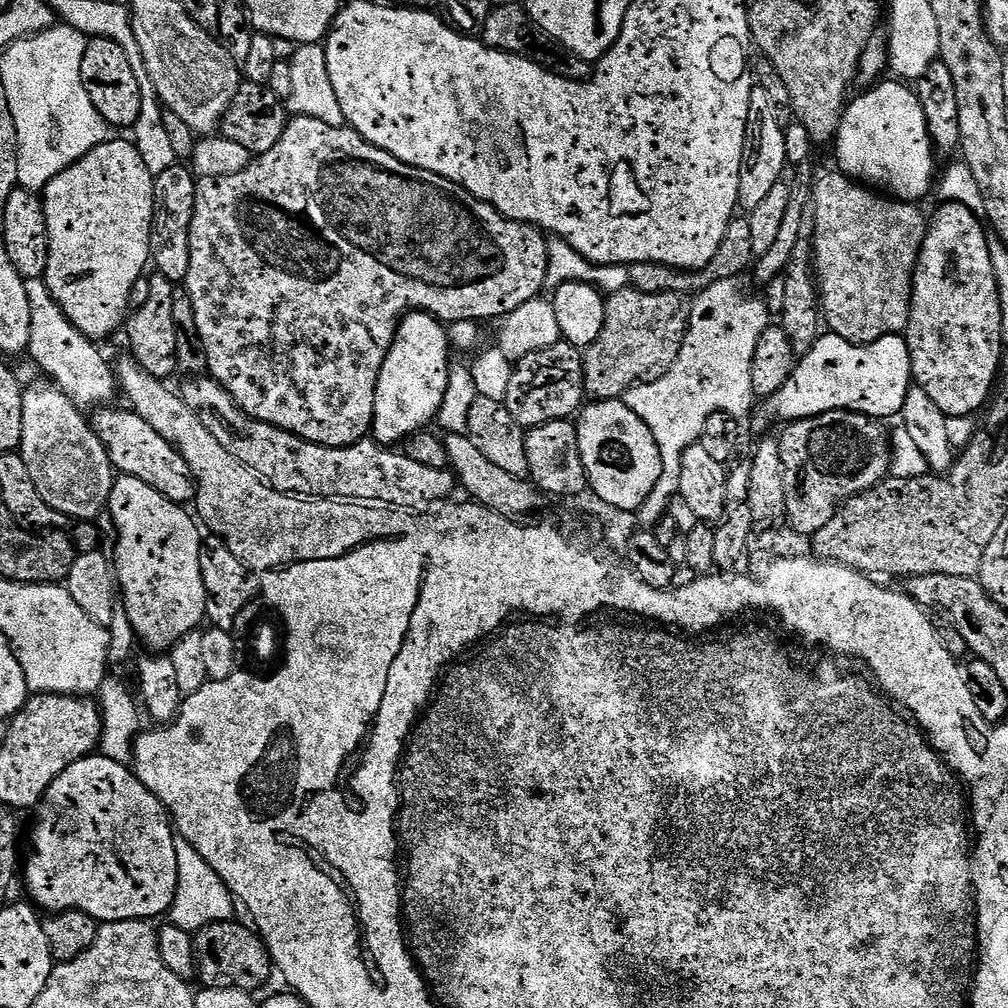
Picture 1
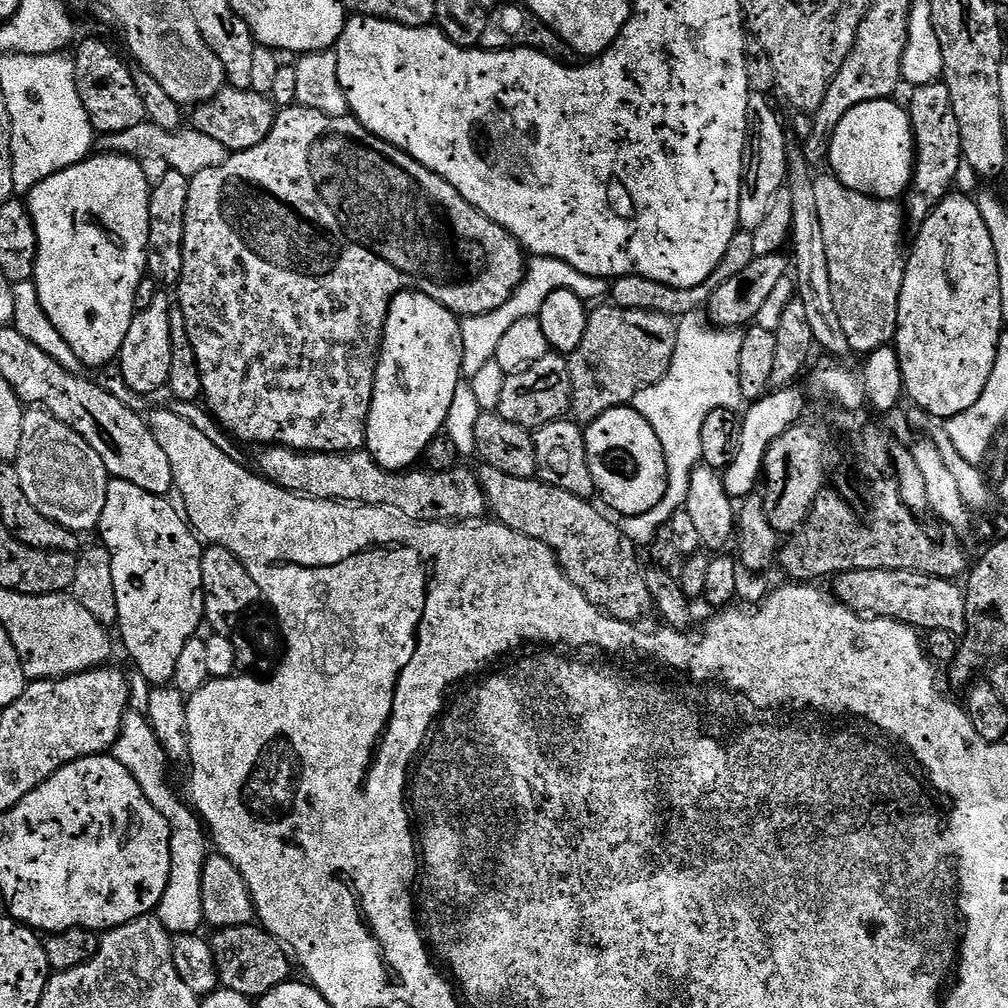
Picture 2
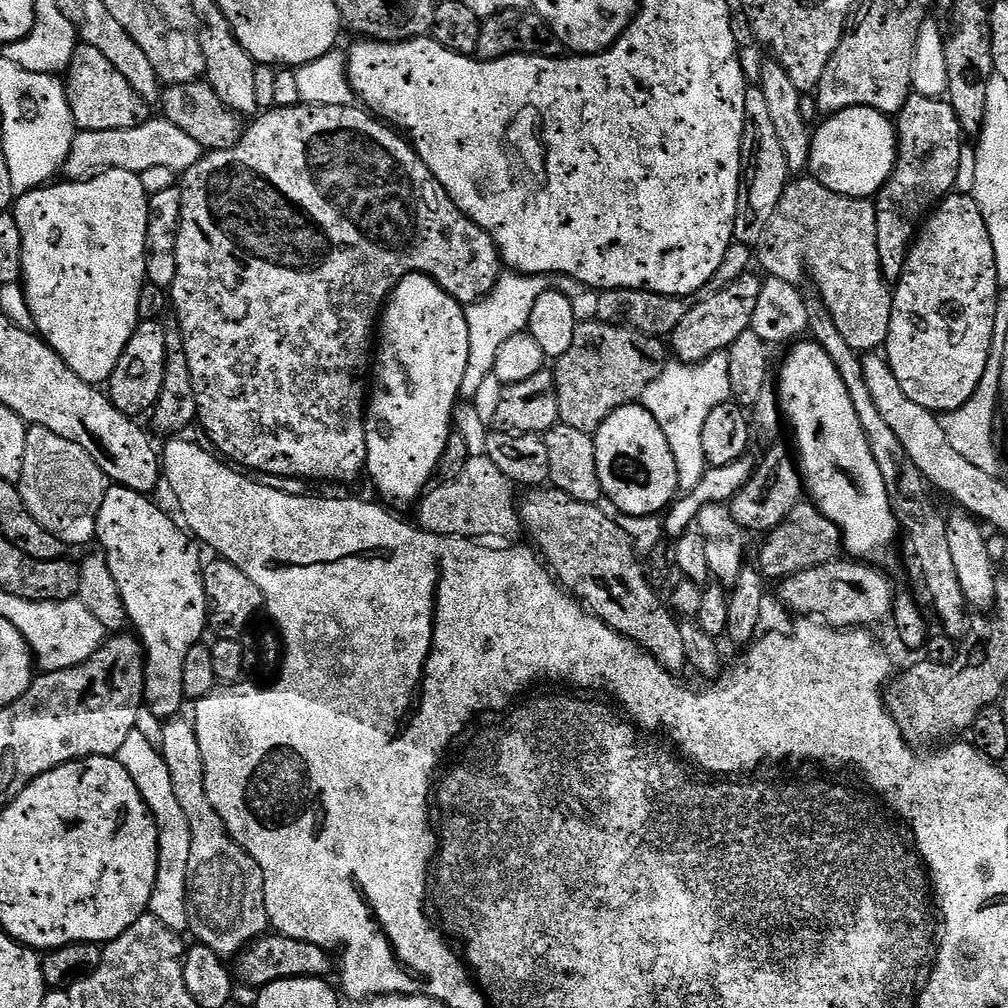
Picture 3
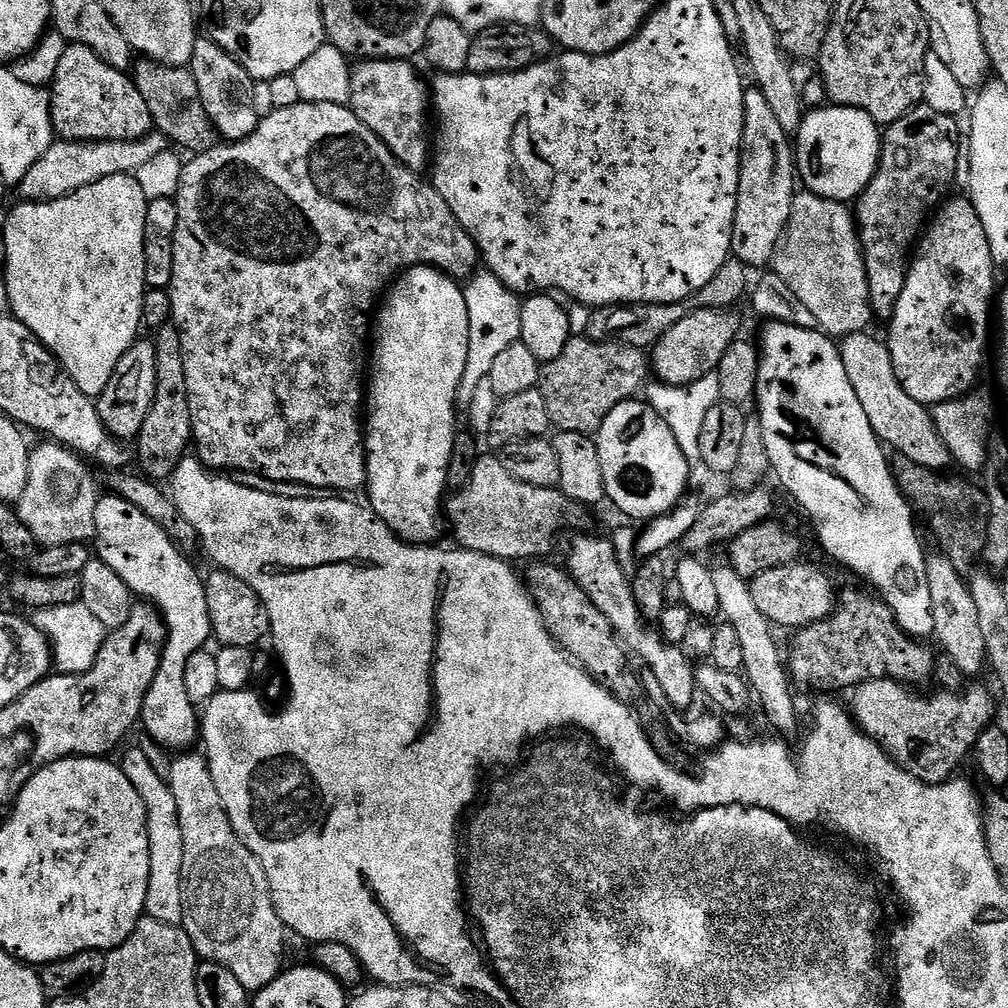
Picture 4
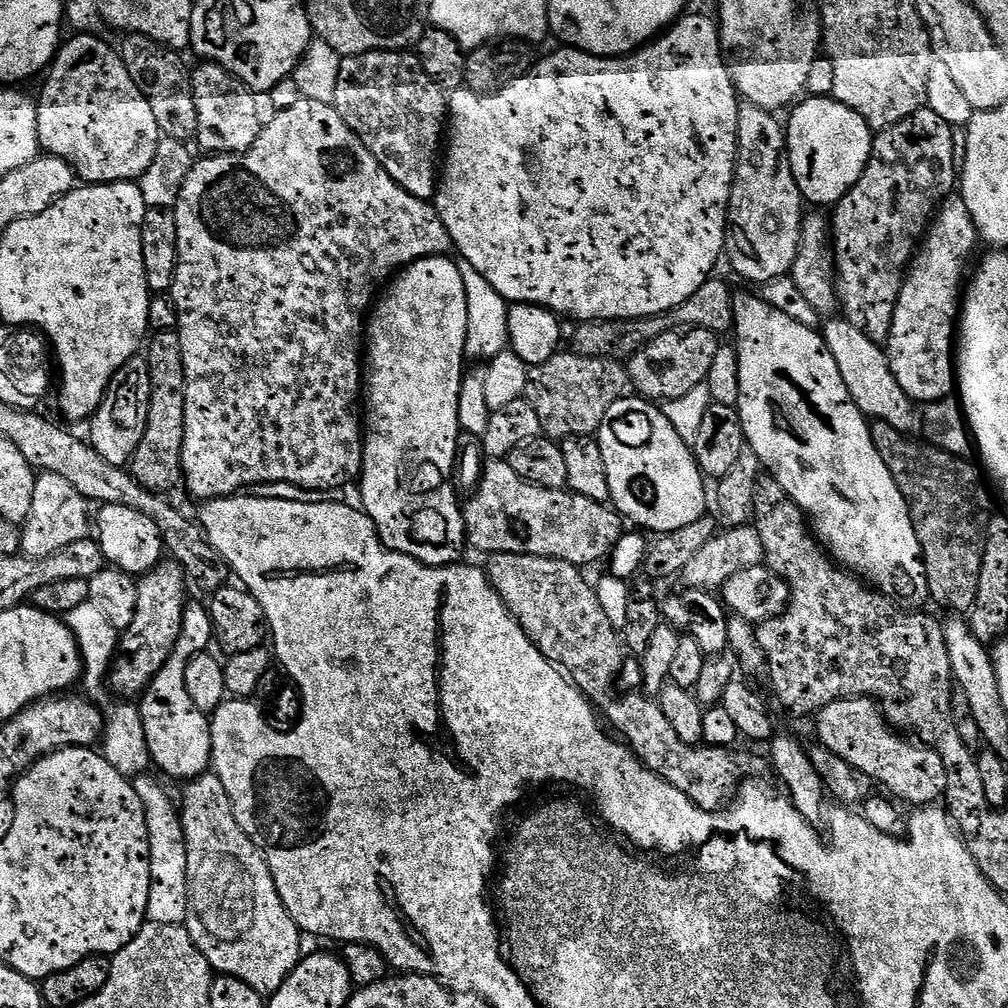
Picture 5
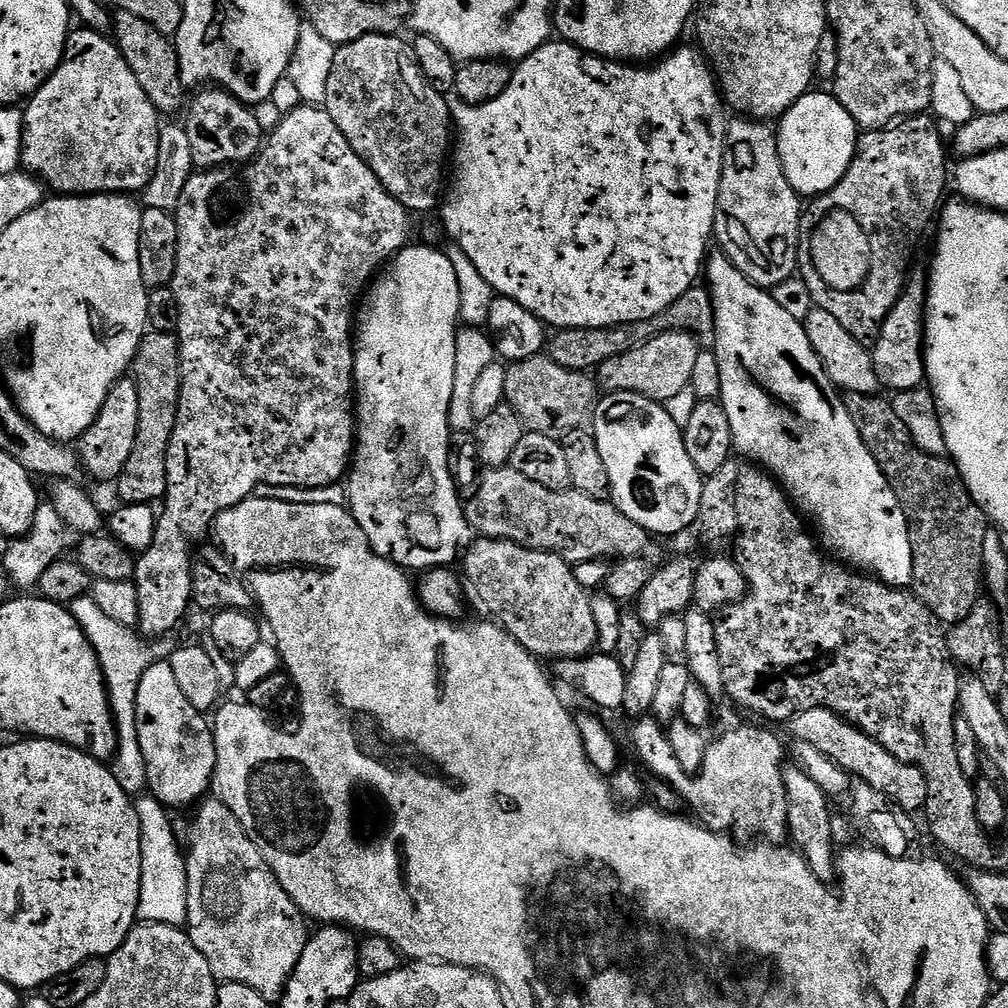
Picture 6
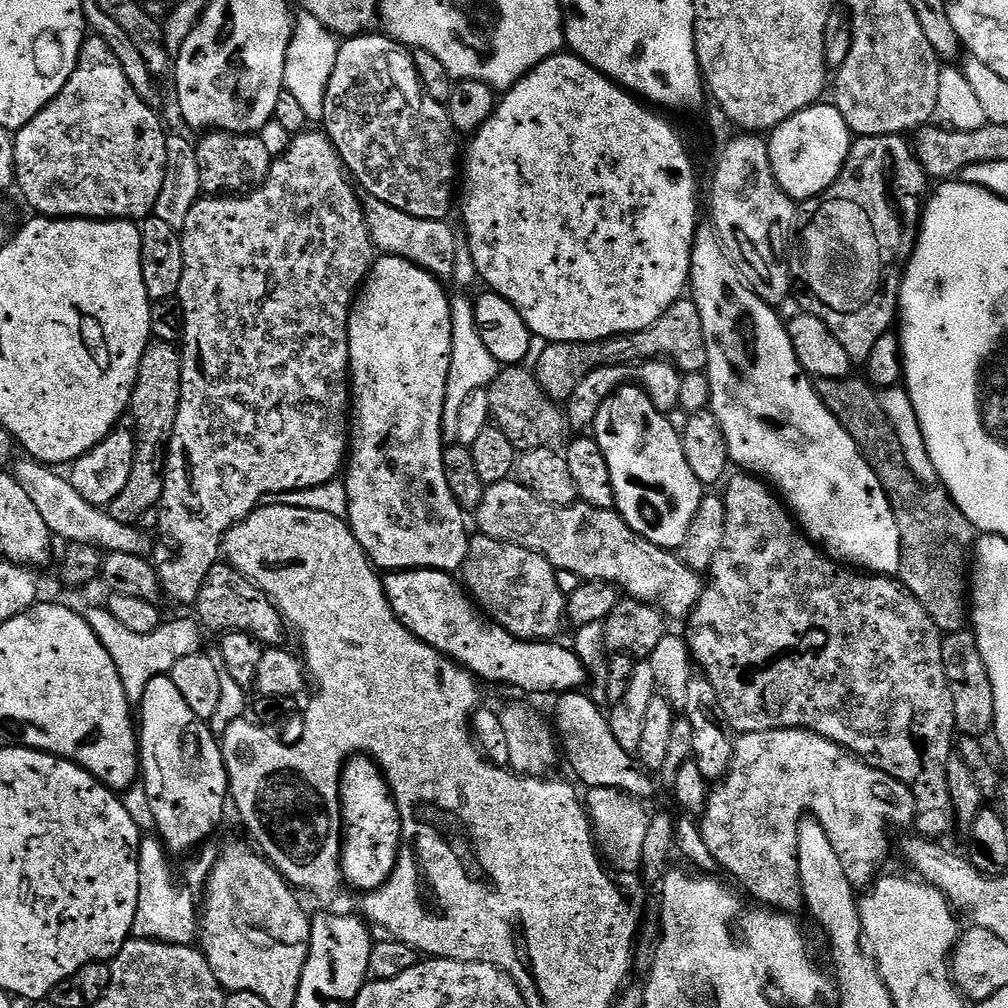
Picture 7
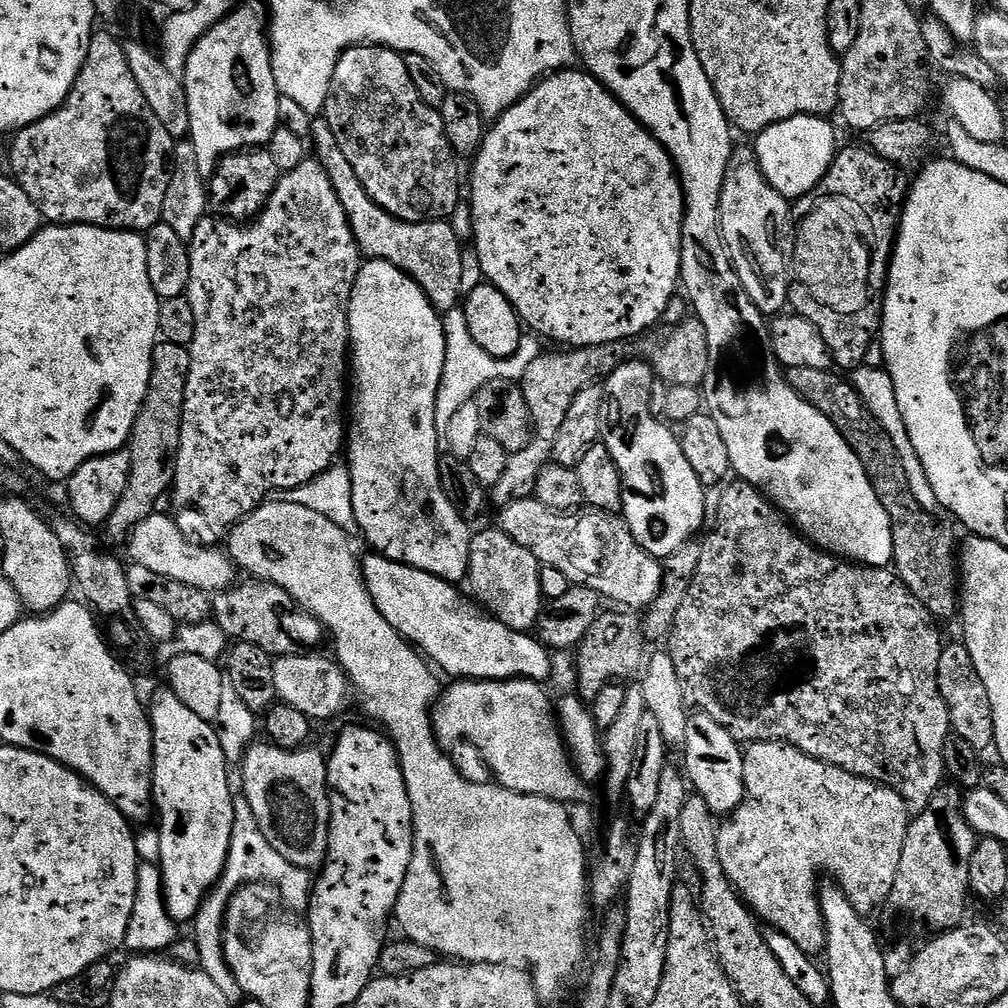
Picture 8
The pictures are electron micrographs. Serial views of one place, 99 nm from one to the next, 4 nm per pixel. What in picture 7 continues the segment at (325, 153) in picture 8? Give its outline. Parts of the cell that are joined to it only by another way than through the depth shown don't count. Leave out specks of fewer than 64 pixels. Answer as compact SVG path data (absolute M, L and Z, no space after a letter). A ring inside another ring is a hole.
M370 195L363 197L362 207L364 209L364 215L368 218L370 238L381 253L390 256L402 256L410 262L414 262L420 268L428 269L428 271L437 278L452 277L454 274L454 227L448 220L414 218L394 206L383 204L381 200Z

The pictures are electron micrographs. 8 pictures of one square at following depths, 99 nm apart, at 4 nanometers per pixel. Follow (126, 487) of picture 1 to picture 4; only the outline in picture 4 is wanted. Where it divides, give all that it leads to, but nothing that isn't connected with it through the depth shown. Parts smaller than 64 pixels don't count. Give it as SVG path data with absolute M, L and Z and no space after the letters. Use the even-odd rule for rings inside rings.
M115 494L101 495L96 501L94 510L94 552L130 590L147 603L151 604L168 627L168 640L164 644L162 662L158 666L158 674L154 674L154 682L150 682L150 690L144 699L140 711L142 728L156 744L164 748L188 750L197 743L202 724L198 719L198 708L190 702L190 694L186 694L186 662L190 662L190 654L201 651L207 640L213 639L212 623L206 606L205 577L187 560L185 553L173 542L138 506L130 506L122 497Z

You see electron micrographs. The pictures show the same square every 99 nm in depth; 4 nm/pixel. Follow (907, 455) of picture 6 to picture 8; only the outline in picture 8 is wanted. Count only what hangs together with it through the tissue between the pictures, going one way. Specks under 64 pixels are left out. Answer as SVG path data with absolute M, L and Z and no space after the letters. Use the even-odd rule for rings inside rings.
M794 366L787 369L788 384L802 399L810 402L846 438L850 450L858 454L858 462L866 470L870 482L874 486L874 494L878 494L878 502L886 506L886 514L890 518L892 537L894 538L894 554L892 564L900 581L926 606L926 610L937 621L948 620L958 612L958 539L944 524L936 524L936 516L918 506L918 498L910 491L910 478L906 478L906 470L902 467L902 458L898 458L898 450L894 450L894 442L890 442L890 434L876 421L874 414L862 402L856 393L856 387L847 379L844 380L832 370L814 370L807 366Z

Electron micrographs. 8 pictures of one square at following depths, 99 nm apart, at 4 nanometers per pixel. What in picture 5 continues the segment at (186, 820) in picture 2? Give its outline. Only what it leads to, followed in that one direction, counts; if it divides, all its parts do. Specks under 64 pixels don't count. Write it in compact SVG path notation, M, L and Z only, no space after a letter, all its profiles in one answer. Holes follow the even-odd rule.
M145 774L132 780L144 807L150 842L150 896L147 919L154 924L183 925L188 919L188 879L186 878L186 834L180 821L178 804L152 777Z

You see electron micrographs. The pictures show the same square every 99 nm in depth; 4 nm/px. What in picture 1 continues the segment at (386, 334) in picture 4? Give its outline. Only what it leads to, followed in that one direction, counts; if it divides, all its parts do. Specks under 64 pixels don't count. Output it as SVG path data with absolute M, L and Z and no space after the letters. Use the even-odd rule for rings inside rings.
M413 310L400 321L396 340L386 354L386 362L382 362L382 374L374 398L371 435L377 444L399 445L415 432L427 429L437 419L448 384L448 352L448 328L435 316Z

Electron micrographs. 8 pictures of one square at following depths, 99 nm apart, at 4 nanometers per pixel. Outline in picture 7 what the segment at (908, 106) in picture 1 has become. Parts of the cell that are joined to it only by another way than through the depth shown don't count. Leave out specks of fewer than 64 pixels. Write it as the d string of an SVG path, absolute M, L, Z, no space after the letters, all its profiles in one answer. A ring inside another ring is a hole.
M817 102L786 118L786 122L771 129L766 140L774 178L793 202L823 197L824 191L838 178L852 148L854 133L846 126L835 103L824 103Z

